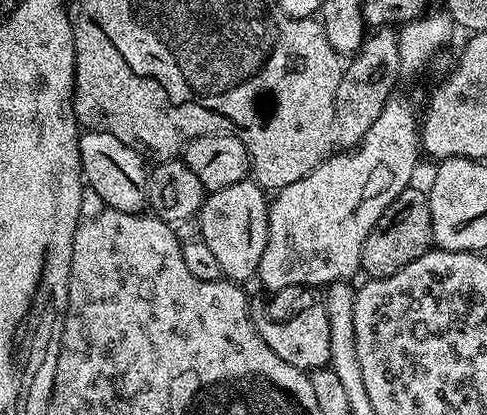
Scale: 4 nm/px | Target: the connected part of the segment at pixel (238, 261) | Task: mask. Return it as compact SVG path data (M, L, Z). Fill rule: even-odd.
M254 180L237 182L228 188L220 188L207 193L206 202L200 211L202 220L201 239L208 244L208 248L216 256L216 261L220 263L223 275L229 281L242 284L245 283L245 278L253 279L257 275L260 256L264 256L264 246L268 244L269 211L267 191L263 190Z

